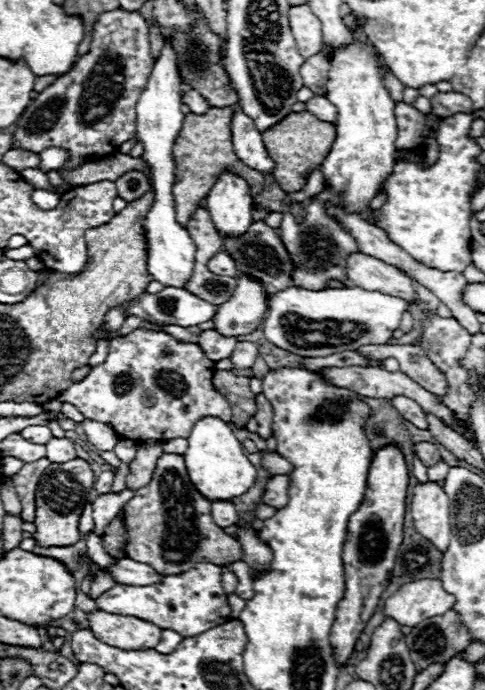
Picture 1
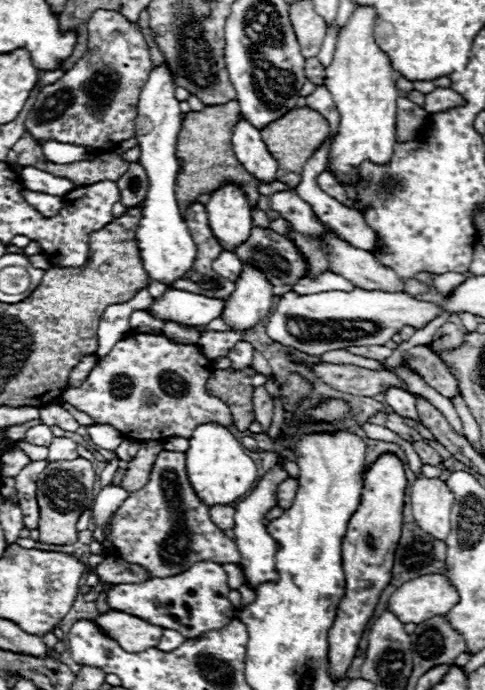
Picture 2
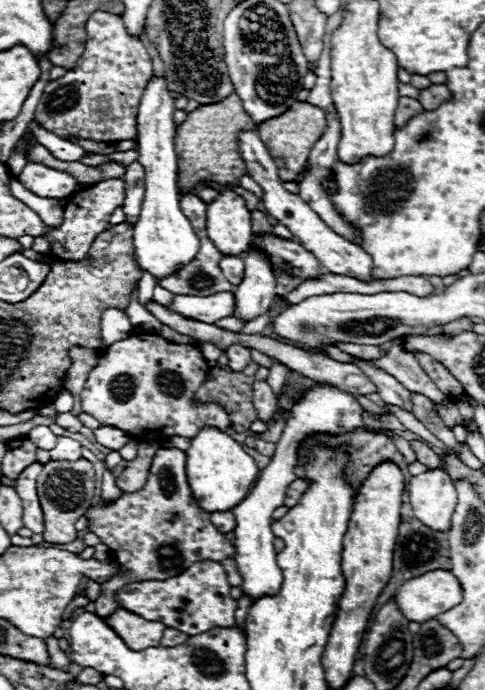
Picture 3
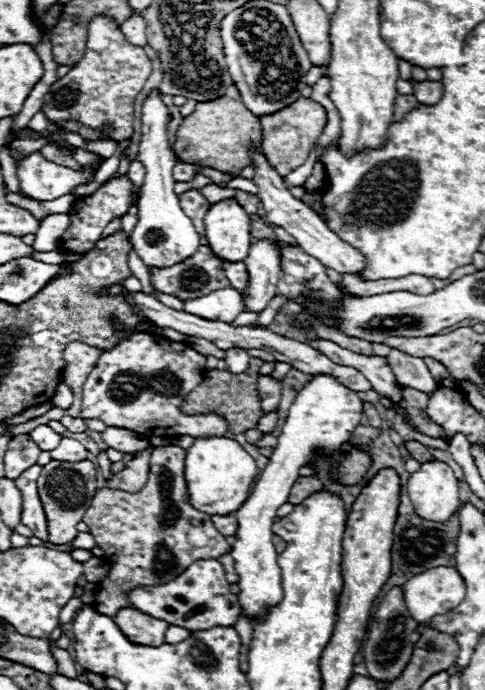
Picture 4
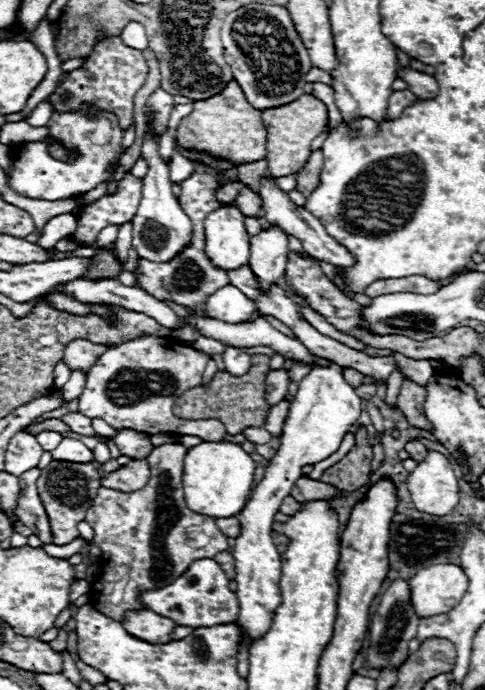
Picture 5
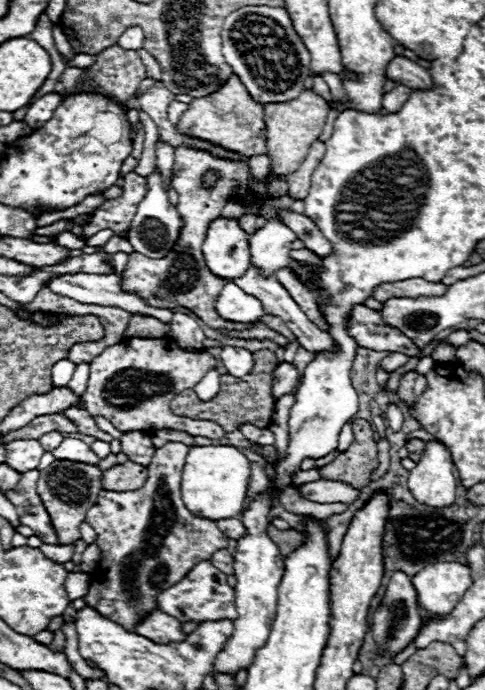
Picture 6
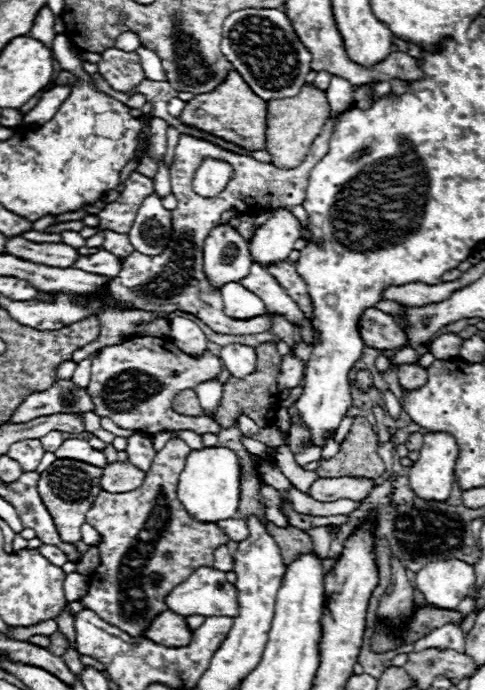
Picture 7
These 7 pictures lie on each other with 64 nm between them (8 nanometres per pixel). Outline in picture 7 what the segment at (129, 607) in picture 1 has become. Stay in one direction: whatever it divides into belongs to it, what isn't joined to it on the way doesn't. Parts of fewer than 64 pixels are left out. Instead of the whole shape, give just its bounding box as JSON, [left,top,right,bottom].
[166,568,238,618]

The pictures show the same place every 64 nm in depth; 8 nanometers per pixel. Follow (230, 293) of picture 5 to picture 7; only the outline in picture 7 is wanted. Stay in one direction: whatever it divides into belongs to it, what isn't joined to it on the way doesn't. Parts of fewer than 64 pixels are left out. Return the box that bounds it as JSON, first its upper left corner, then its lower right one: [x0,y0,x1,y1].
[222,282,266,320]

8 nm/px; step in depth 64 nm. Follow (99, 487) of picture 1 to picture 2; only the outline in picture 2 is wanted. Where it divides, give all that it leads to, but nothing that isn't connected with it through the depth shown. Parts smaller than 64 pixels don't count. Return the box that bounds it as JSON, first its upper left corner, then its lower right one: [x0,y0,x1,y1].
[100,458,118,488]

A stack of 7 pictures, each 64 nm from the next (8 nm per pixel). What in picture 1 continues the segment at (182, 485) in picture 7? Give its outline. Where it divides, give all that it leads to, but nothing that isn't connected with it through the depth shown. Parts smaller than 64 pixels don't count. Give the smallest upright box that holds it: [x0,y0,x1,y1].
[184,416,256,500]

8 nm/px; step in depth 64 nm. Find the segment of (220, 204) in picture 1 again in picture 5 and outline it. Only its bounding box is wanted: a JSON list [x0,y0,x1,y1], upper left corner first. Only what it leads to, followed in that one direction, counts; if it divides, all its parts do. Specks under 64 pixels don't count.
[204,206,250,270]

